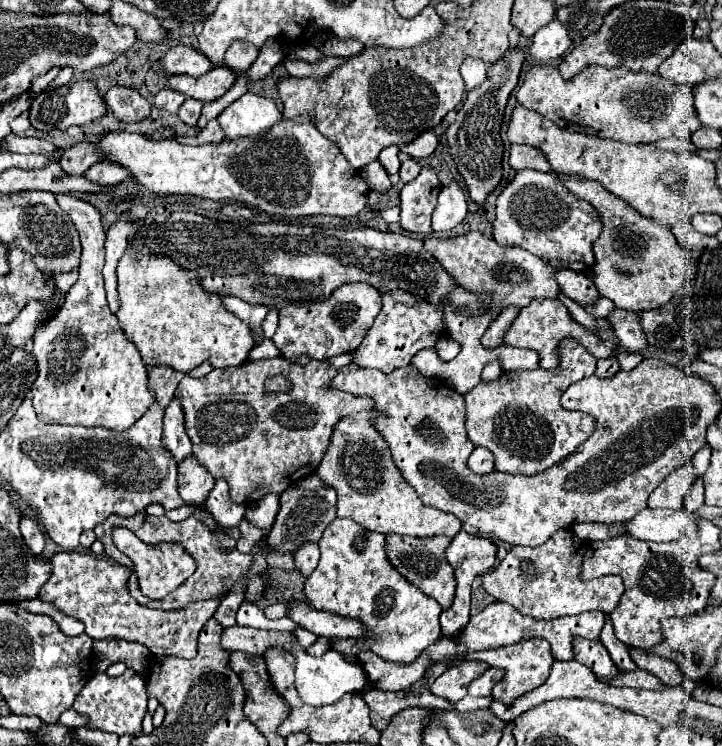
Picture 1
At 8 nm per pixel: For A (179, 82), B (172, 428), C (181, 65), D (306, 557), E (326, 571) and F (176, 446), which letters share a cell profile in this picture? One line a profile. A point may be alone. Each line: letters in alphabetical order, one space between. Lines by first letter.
A
B F
C
D
E

